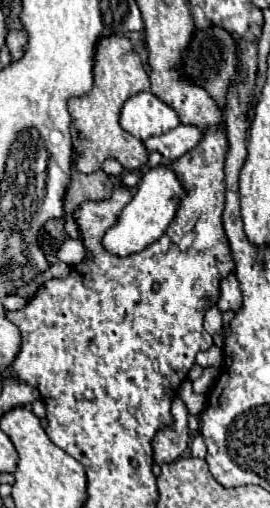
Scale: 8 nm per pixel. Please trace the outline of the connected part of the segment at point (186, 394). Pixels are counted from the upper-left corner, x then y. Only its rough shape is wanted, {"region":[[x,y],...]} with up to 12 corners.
{"region":[[190,380],[182,382],[178,396],[190,414],[202,414],[206,396],[194,394]]}

